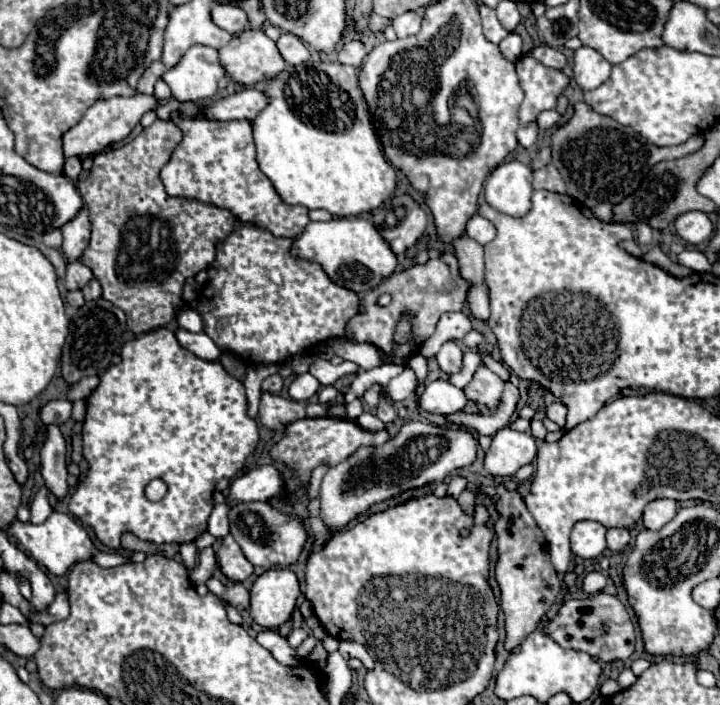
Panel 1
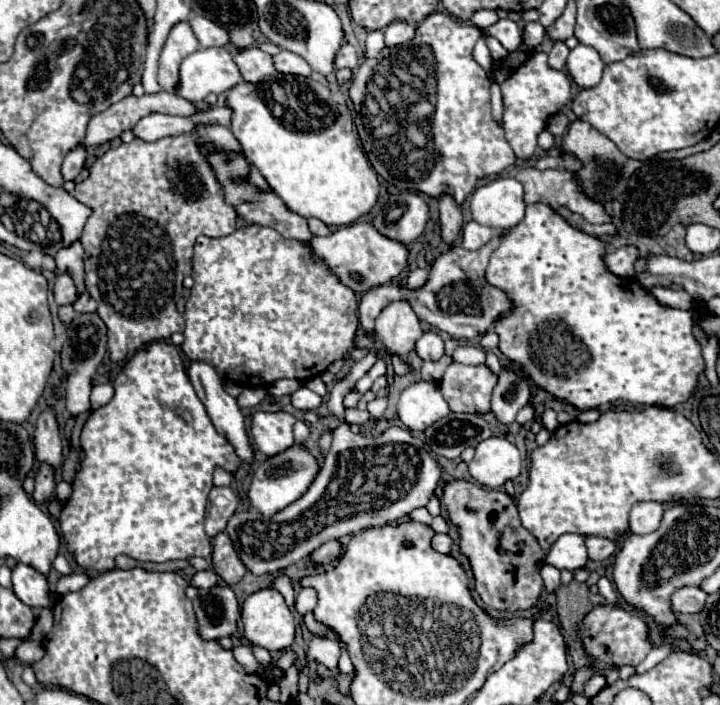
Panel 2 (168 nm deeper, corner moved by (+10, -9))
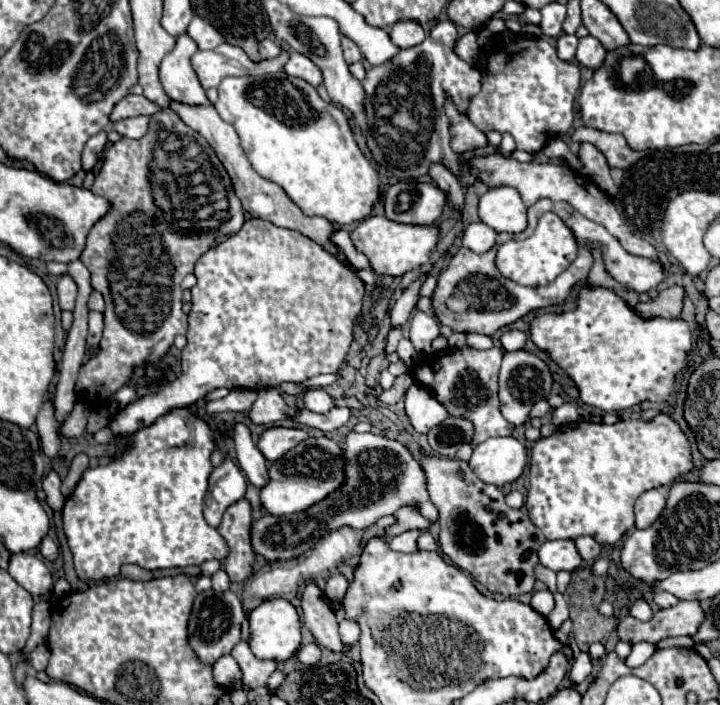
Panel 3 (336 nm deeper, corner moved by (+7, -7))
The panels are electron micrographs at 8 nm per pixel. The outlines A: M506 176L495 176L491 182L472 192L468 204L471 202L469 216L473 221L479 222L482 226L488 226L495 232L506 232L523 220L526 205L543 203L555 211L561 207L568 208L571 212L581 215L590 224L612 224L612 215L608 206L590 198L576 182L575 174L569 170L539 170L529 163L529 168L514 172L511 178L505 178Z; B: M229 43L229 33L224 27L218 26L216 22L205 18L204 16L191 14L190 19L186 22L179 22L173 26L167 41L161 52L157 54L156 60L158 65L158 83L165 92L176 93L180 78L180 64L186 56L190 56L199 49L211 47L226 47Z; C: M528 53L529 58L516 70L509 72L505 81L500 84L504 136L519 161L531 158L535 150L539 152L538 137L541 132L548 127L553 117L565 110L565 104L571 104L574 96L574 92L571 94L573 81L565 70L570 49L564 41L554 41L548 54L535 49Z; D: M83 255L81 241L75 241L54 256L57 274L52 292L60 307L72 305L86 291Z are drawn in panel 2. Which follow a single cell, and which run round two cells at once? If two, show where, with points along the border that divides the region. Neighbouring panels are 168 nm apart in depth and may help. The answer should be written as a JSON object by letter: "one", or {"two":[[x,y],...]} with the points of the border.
{"A":{"two":[[514,174],[516,180],[523,188],[523,202],[525,205]]},"B":{"two":[[188,21],[194,35],[200,48]]},"C":{"two":[[548,54],[547,62],[555,69],[564,70]]},"D":{"two":[[57,272],[65,272],[72,279],[78,294]]}}

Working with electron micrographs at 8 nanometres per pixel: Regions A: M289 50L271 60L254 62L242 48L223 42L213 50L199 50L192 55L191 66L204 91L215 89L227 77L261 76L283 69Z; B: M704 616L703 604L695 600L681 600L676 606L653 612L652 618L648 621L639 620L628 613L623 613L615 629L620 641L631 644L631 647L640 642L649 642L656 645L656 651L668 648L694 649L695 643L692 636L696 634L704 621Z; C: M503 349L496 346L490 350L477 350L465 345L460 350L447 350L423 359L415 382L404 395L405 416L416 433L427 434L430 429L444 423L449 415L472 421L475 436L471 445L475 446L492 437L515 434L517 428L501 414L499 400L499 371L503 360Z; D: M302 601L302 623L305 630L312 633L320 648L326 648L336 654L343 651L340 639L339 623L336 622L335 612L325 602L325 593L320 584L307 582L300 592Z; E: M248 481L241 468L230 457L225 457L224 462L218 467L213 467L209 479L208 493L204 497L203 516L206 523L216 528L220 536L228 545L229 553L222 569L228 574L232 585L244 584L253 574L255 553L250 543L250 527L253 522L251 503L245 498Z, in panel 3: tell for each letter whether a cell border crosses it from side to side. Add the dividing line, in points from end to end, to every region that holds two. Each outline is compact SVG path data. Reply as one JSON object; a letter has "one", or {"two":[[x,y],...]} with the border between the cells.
{"A":"one","B":{"two":[[691,637],[689,635],[663,637],[655,644]]},"C":{"two":[[415,381],[417,380],[427,387],[449,414]]},"D":"one","E":{"two":[[243,499],[236,501],[223,514],[217,528]]}}

